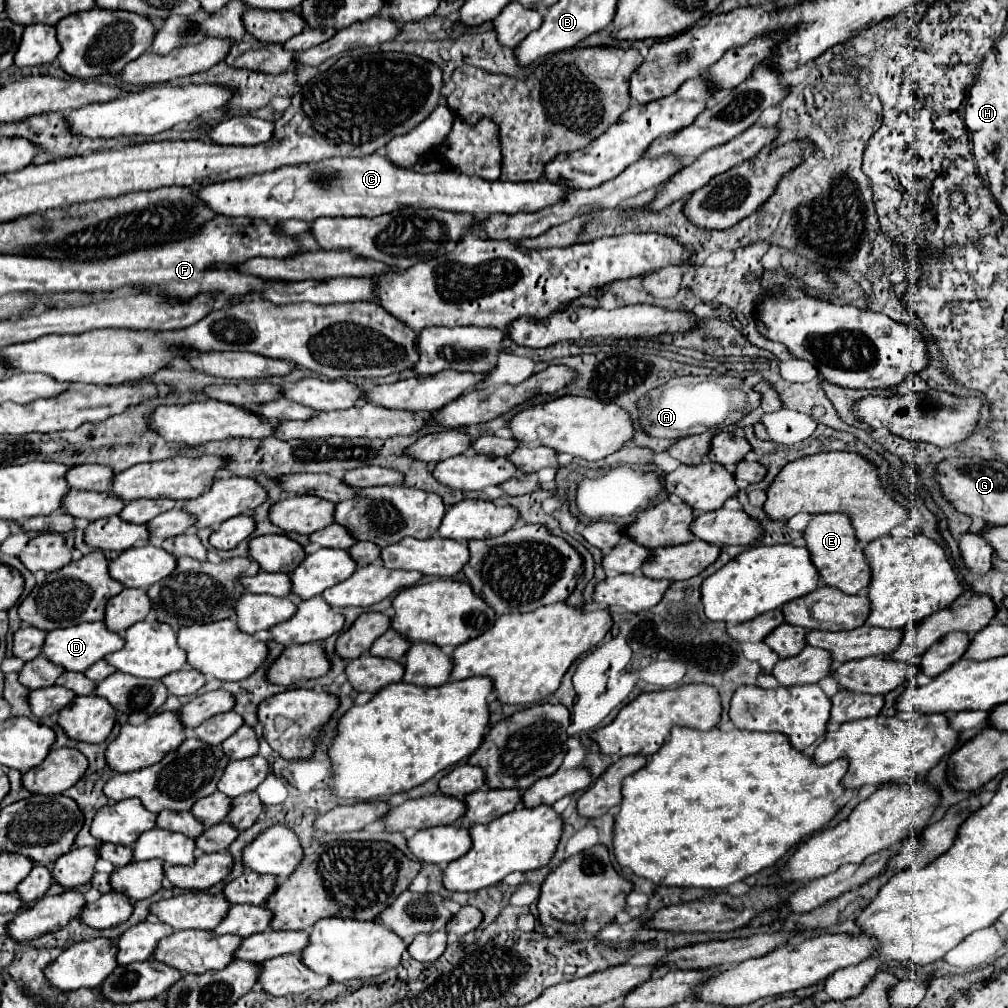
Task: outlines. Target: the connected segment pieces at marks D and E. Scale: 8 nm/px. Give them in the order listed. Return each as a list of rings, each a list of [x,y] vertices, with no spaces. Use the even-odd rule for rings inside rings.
[[[95,621],[51,631],[45,639],[43,655],[53,663],[63,665],[67,671],[87,671],[87,667],[91,667],[99,659],[105,659],[109,653],[115,653],[119,649],[123,649],[123,637],[115,631],[109,631],[105,621]]]
[[[843,513],[815,515],[813,521],[807,525],[803,537],[807,541],[811,561],[817,567],[817,571],[821,575],[821,581],[825,585],[837,587],[847,595],[855,595],[859,589],[863,589],[871,583],[869,563],[865,559],[863,547],[859,545],[857,537],[855,537],[855,529],[853,529],[847,515],[843,515]]]

